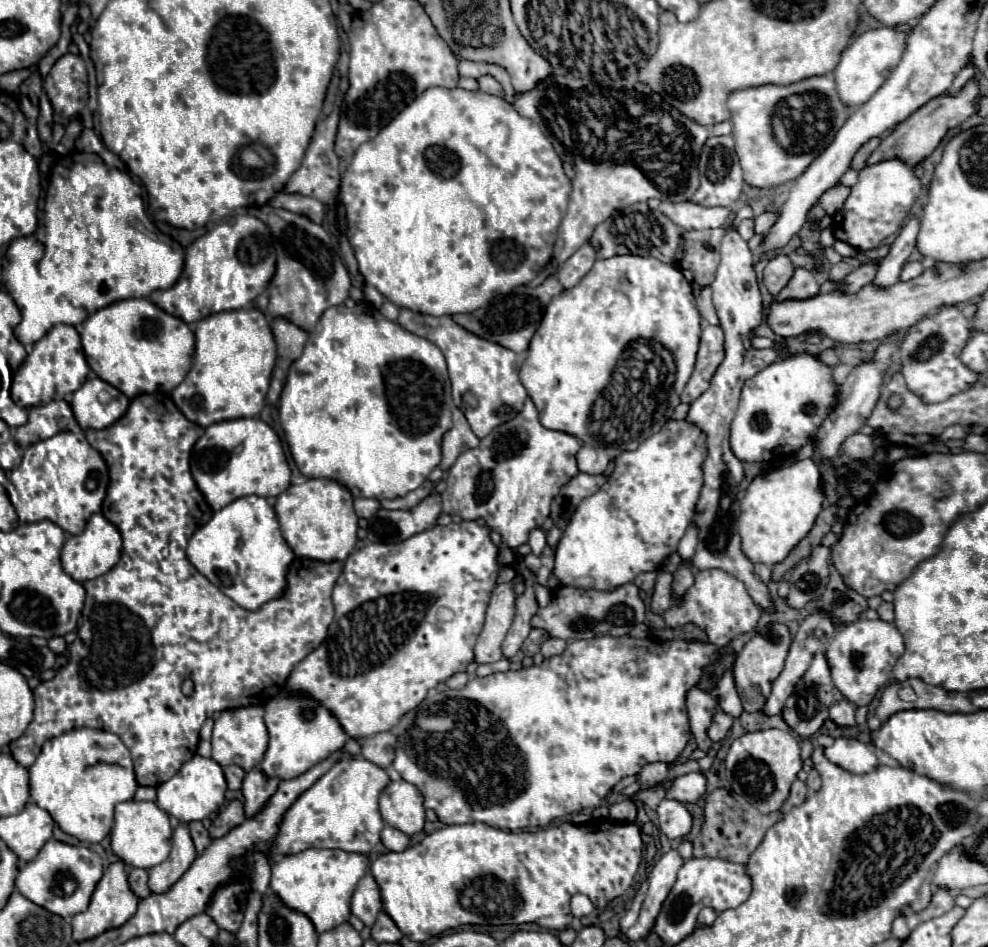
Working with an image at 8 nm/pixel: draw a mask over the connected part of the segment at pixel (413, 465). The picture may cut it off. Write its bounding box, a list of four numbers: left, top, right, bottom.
[278,303,452,499]

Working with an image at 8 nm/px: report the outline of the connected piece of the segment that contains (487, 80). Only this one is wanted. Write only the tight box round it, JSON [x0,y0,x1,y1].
[478,75,504,97]

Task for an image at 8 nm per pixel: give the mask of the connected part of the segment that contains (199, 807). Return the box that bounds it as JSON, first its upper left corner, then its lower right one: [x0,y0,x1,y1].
[158,755,226,823]

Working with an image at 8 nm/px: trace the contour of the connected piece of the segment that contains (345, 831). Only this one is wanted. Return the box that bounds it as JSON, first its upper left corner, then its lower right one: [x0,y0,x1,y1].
[272,755,390,855]

